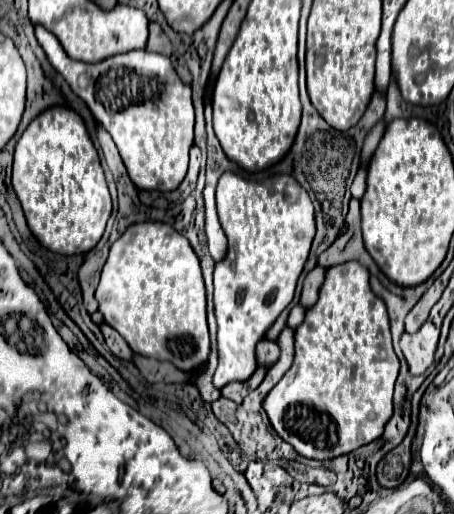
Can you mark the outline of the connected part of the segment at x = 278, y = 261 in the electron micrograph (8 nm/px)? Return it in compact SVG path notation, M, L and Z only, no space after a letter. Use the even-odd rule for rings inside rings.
M225 172L217 184L217 212L227 234L229 246L223 260L215 264L215 316L217 316L217 346L219 366L213 384L223 388L235 380L249 380L257 370L255 346L277 320L277 316L291 304L297 280L309 256L315 236L313 202L307 190L293 176L275 176L265 182L249 182L233 172Z

